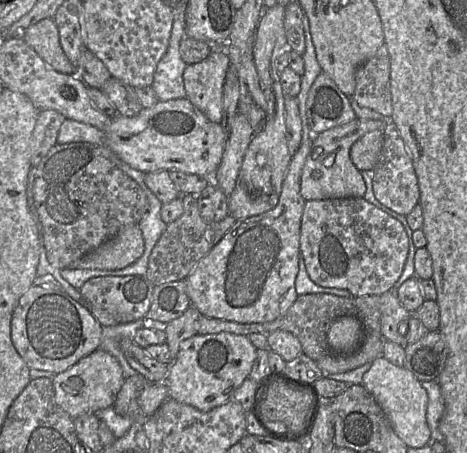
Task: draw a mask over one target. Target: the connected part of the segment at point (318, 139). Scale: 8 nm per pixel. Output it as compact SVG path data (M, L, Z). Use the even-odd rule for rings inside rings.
M355 118L349 123L313 135L311 150L303 166L300 180L300 193L304 200L363 198L366 190L365 181L351 161L350 147L364 134L377 129L382 130L388 120Z

